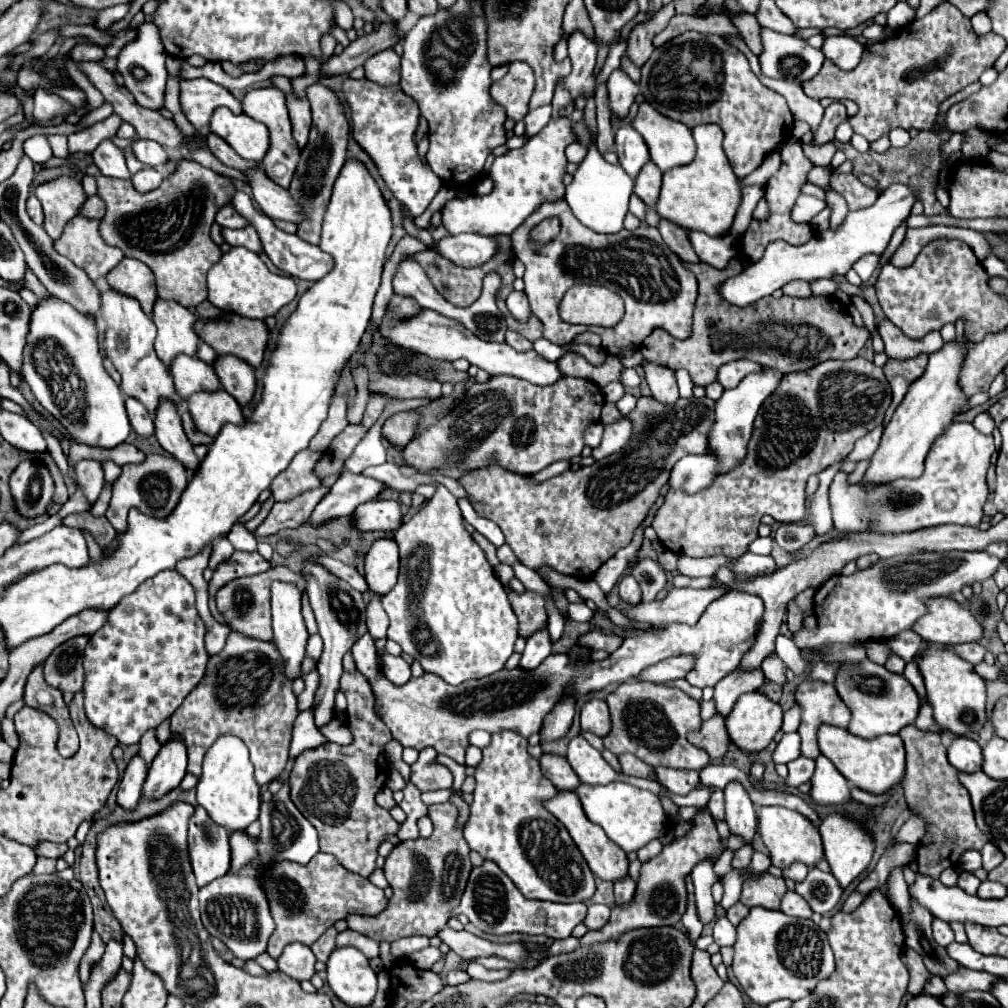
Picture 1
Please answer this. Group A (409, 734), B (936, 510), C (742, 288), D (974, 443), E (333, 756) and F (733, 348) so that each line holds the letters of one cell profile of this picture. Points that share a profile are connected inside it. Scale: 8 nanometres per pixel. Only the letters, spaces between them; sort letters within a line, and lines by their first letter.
A
B D
C
E
F

